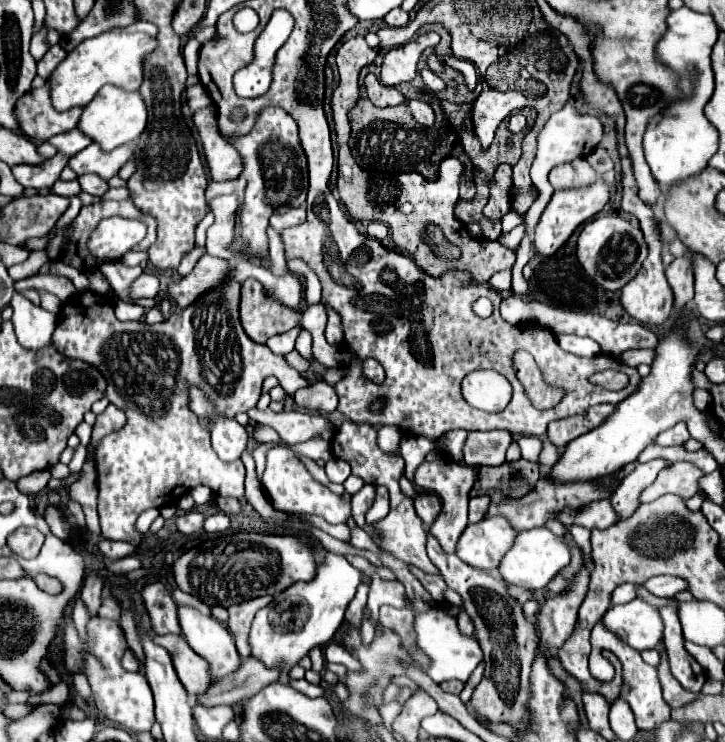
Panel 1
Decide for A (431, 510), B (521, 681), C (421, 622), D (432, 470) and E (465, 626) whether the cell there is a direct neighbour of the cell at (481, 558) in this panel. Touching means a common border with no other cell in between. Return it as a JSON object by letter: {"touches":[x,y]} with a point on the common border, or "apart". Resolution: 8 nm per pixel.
{"A":"apart","B":{"touches":[471,565]},"C":"apart","D":{"touches":[459,537]},"E":"apart"}

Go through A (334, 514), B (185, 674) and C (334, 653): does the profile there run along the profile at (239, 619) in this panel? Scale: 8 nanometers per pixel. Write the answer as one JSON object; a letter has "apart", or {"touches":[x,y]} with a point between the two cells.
{"A":"apart","B":"apart","C":"apart"}

